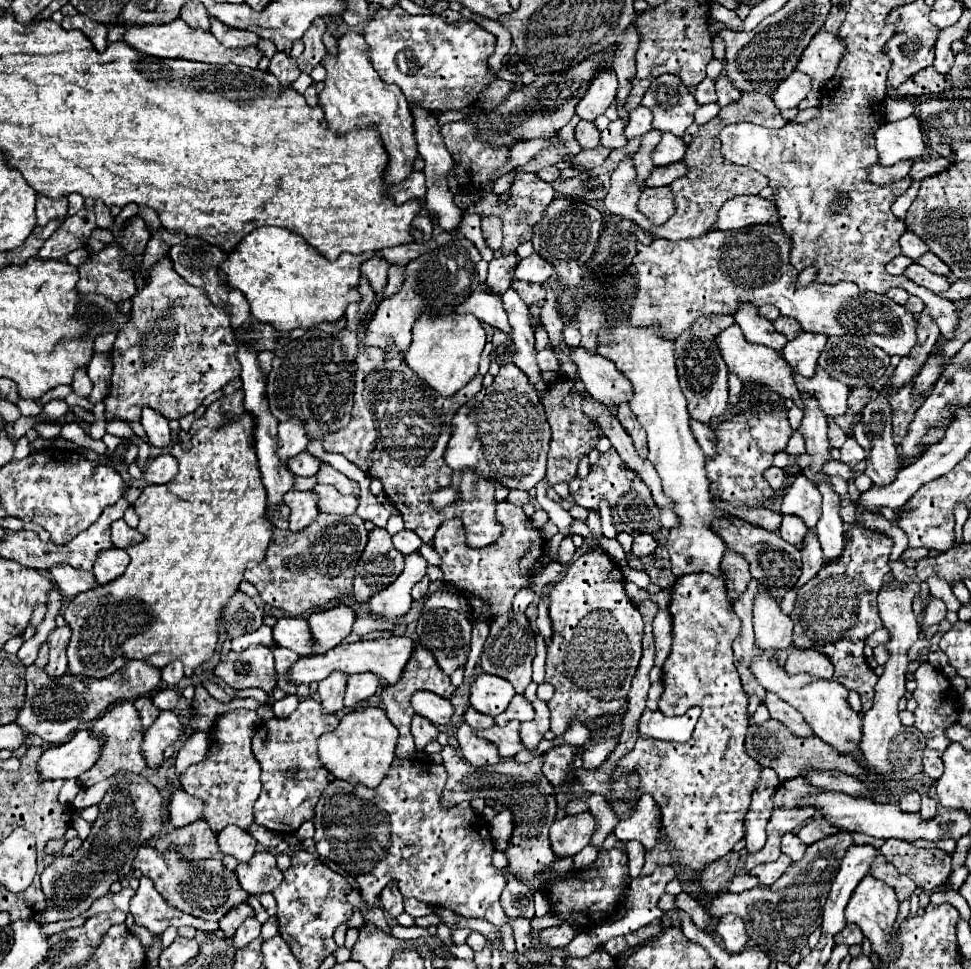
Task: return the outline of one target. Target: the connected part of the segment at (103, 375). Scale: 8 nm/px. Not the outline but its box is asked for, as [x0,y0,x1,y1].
[88,353,112,403]

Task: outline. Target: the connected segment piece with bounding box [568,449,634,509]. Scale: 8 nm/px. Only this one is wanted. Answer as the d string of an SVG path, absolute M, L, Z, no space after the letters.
M614 449L602 453L602 457L590 467L586 479L570 481L572 499L586 509L598 509L598 501L604 497L614 507L618 497L630 489L634 473L624 465Z

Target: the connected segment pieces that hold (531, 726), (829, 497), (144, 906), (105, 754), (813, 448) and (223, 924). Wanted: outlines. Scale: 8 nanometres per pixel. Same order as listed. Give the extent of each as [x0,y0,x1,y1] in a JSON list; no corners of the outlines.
[[520,699,550,749],[816,481,844,561],[130,877,218,935],[78,701,146,787],[798,393,830,481],[220,903,254,937]]

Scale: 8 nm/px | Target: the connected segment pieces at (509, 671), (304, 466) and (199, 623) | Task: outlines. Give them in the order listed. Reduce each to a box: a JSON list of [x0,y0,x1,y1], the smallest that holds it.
[[480,613,534,695],[288,451,320,477],[62,389,274,677]]

